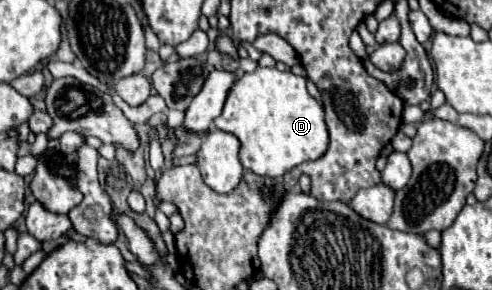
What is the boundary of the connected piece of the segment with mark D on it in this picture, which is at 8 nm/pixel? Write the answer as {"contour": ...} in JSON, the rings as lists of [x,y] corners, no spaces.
{"contour":[[[257,67],[253,73],[245,73],[235,81],[223,113],[215,119],[215,127],[241,141],[239,159],[247,171],[281,177],[293,167],[325,155],[329,131],[323,117],[323,107],[309,95],[303,77],[291,71],[279,71],[277,67]]]}

